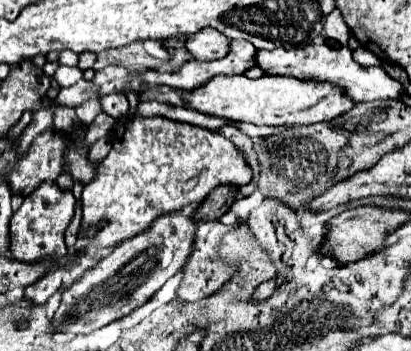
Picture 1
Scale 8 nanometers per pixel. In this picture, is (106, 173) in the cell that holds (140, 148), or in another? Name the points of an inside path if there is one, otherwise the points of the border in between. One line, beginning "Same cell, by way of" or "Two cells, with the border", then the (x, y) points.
Same cell, by way of (124, 166)

